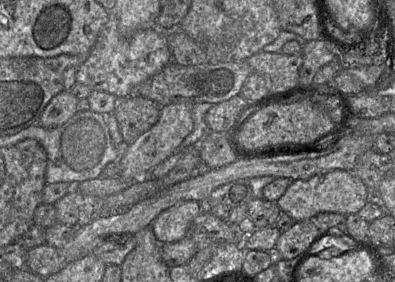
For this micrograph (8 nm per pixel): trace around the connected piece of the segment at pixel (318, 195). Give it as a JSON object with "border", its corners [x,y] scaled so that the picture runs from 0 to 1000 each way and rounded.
{"border":[[[838,603],[772,638],[744,638],[701,709],[706,741],[749,787],[795,784],[808,755],[904,759],[942,702],[939,681],[889,606]]]}

